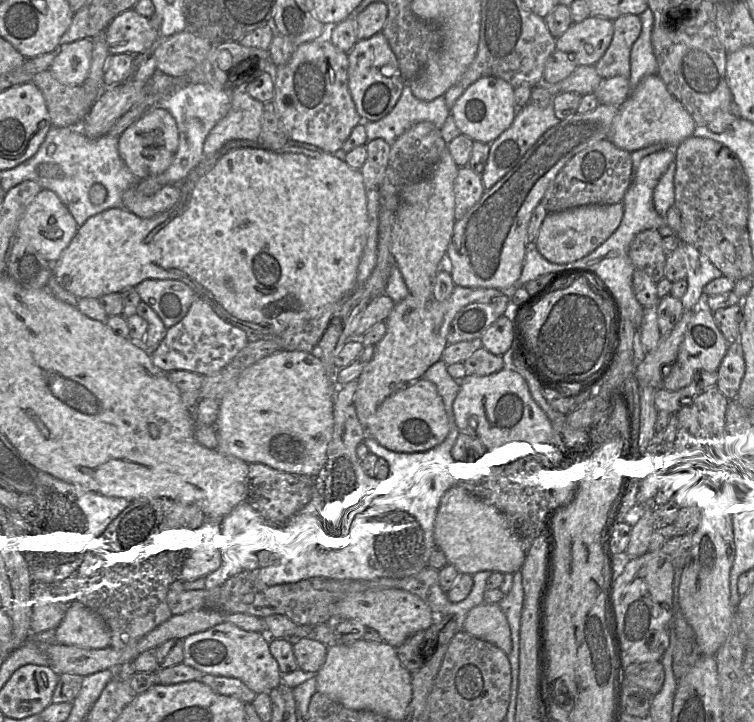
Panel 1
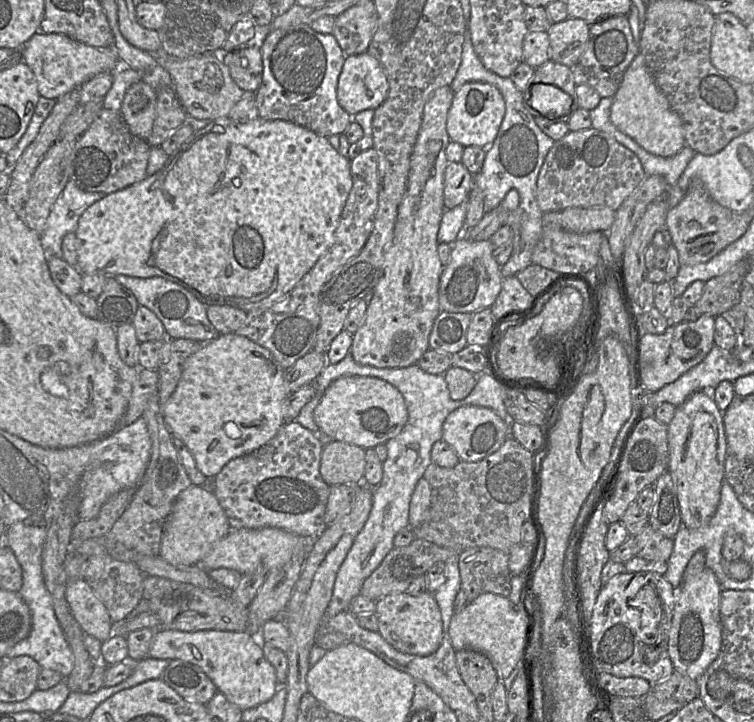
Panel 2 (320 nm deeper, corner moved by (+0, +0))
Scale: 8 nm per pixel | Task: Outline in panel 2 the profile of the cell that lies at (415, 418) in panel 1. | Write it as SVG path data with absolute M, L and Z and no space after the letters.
M343 376L325 390L313 412L314 421L322 433L335 441L364 449L374 448L397 436L408 420L402 394L385 380L366 376Z

